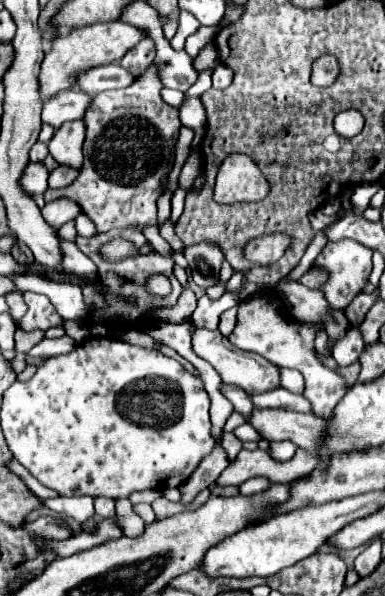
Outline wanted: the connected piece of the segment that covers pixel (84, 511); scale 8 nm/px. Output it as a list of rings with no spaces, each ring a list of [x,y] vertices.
[[[77,496],[77,498],[47,498],[47,500],[41,500],[41,502],[51,512],[55,512],[59,516],[75,518],[79,522],[85,522],[85,520],[95,516],[95,510],[91,506],[91,498],[85,498],[85,496]]]

